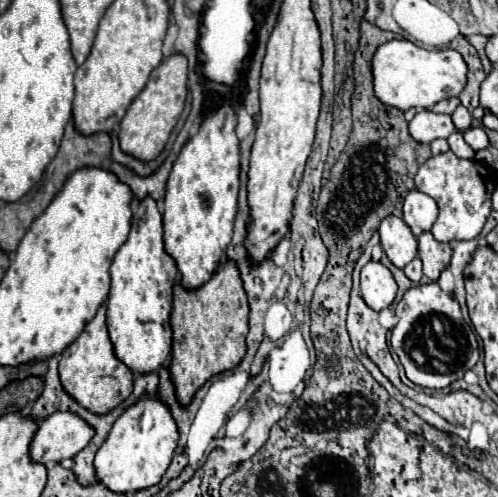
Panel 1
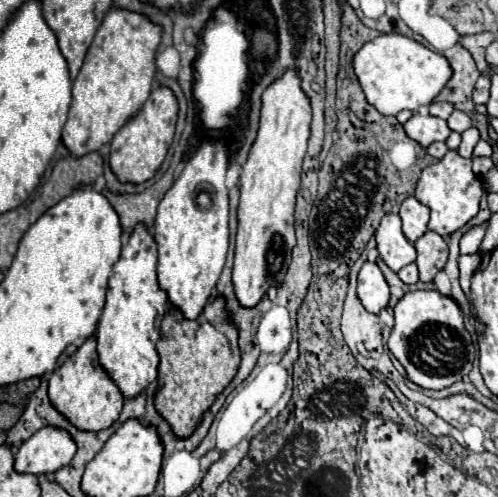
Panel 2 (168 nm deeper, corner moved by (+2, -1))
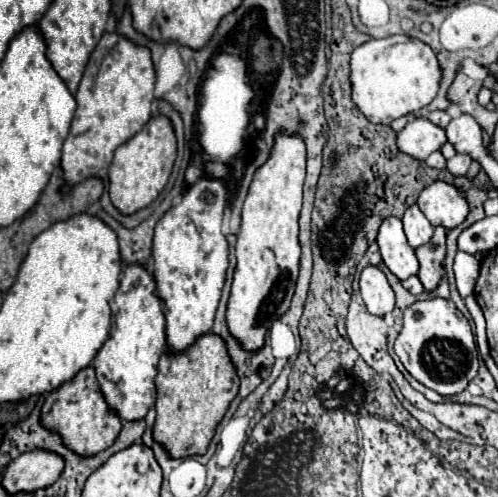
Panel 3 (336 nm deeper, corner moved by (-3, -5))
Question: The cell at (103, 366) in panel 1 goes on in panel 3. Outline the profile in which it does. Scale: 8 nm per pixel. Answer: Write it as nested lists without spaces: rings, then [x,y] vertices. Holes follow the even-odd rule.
[[[93,367],[79,371],[71,381],[63,383],[59,389],[47,395],[41,407],[41,425],[61,435],[63,445],[67,445],[79,457],[93,457],[99,451],[111,447],[121,431],[121,419],[107,407]]]

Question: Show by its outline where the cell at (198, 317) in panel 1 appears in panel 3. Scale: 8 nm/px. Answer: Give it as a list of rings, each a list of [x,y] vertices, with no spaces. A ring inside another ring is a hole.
[[[207,333],[183,353],[163,353],[155,385],[157,421],[153,427],[153,439],[173,459],[203,455],[215,435],[217,425],[239,391],[239,377],[227,355],[223,339]]]

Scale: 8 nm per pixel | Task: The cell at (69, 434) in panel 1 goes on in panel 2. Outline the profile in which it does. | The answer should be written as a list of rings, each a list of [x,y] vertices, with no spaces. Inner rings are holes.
[[[42,427],[16,453],[14,469],[20,473],[54,473],[68,465],[76,453],[76,441],[66,429]]]

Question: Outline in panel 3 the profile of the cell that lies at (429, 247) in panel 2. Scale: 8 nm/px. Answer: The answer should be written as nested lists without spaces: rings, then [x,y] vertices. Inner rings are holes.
[[[435,227],[435,233],[433,233],[433,239],[419,247],[415,253],[417,253],[417,259],[419,259],[419,273],[417,277],[421,279],[425,291],[433,291],[441,277],[443,277],[443,261],[445,261],[445,229],[443,227]]]

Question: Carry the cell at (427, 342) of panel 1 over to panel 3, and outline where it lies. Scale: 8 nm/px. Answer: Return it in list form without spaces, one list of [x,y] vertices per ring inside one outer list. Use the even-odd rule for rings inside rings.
[[[441,297],[407,307],[403,329],[395,339],[395,355],[419,383],[443,397],[461,393],[479,369],[479,353],[469,321],[453,301]]]

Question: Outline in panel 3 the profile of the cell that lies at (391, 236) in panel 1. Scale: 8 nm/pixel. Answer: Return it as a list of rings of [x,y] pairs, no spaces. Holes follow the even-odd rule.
[[[397,217],[383,219],[379,227],[379,235],[377,235],[377,245],[383,257],[383,263],[397,279],[405,281],[407,277],[417,275],[419,263],[417,263],[415,251],[409,247],[405,239],[401,219]]]

